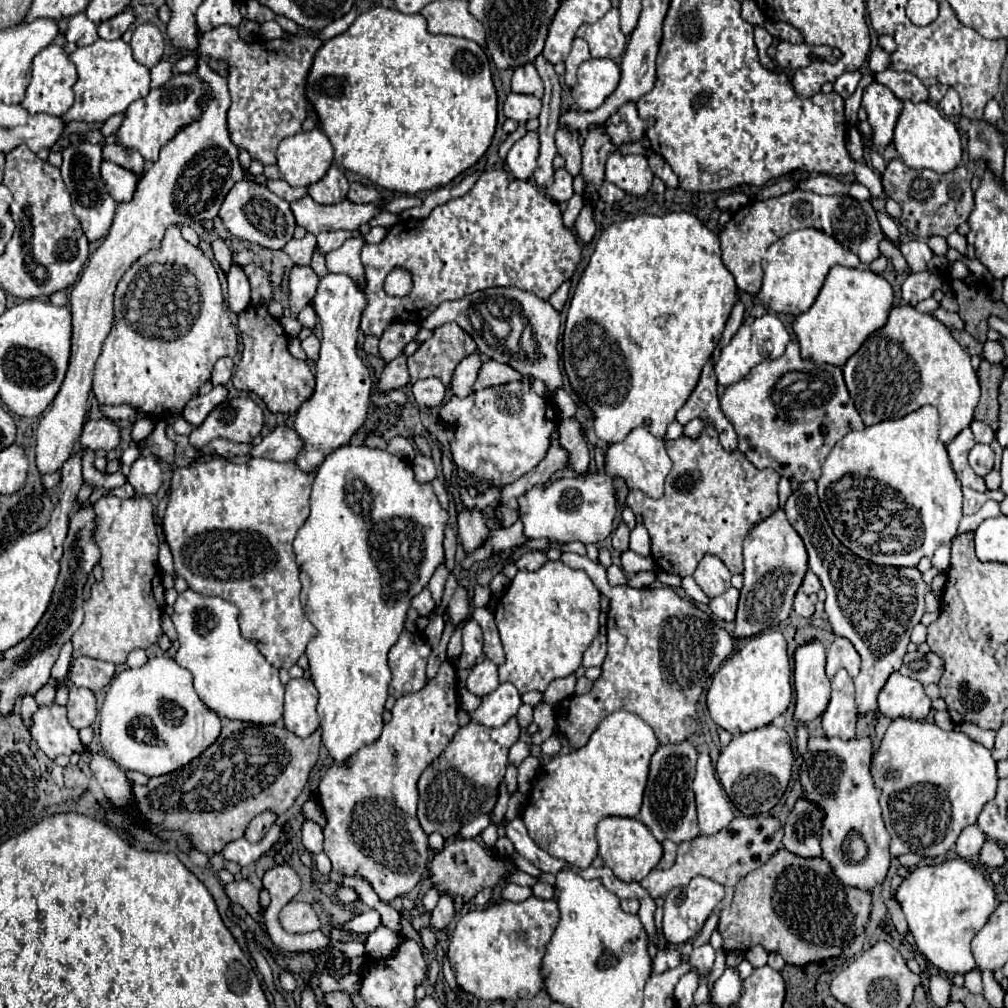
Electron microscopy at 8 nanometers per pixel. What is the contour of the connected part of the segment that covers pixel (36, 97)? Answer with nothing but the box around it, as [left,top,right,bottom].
[21,43,77,117]

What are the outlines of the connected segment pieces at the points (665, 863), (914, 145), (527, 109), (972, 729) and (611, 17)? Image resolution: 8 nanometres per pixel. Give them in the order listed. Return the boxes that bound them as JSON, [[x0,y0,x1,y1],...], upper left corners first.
[[657,841,677,869],[893,103,963,173],[503,93,541,123],[957,723,995,749],[577,9,627,59]]

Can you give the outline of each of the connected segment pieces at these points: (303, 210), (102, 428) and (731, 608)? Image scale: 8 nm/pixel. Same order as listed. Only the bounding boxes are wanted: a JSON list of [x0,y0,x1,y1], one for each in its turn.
[[291,195,381,235],[81,419,121,451],[709,589,739,621]]

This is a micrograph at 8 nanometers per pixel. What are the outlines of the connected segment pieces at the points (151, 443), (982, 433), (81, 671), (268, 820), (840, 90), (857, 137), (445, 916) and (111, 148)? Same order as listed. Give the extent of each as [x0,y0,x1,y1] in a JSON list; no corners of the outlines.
[[139,420,175,463],[971,419,995,445],[69,657,115,691],[245,811,277,843],[833,71,862,100],[847,127,864,161],[431,895,455,931],[103,145,145,173]]

